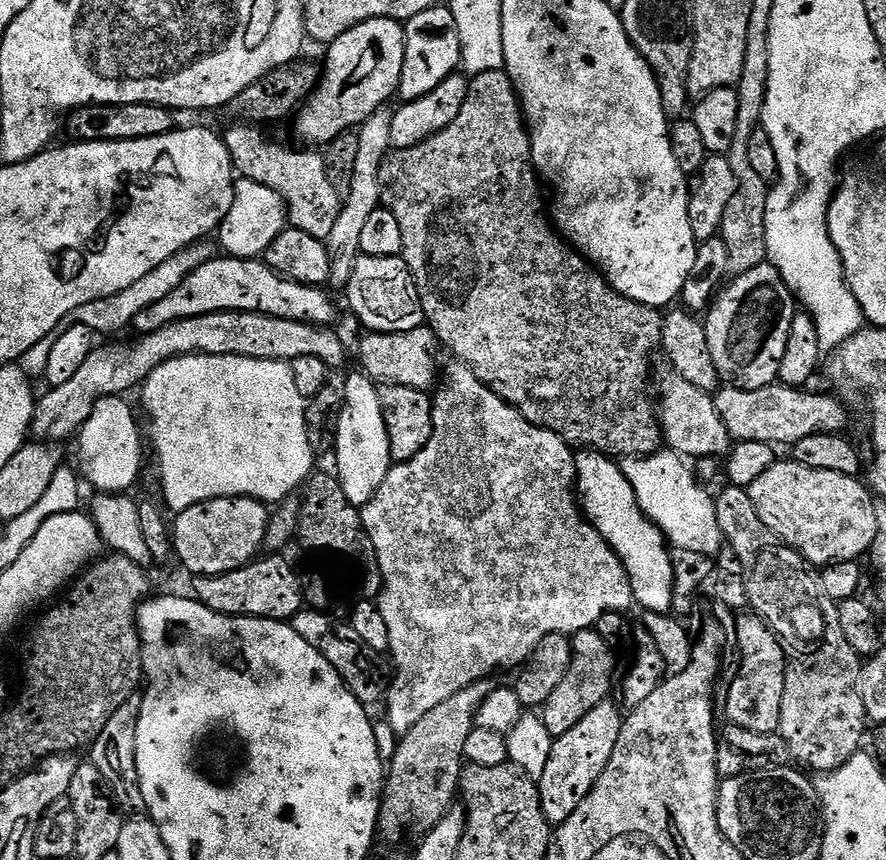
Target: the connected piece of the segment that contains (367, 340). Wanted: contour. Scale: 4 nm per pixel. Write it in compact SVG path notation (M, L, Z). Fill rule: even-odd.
M427 326L409 332L368 332L361 338L358 363L364 375L369 376L377 385L397 384L428 390L437 383L436 360L432 357L435 348L438 348L436 335Z

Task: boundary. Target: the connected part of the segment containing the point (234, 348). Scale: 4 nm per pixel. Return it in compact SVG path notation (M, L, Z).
M218 312L202 314L200 317L186 318L182 321L170 322L153 333L141 335L136 345L108 344L105 348L96 346L92 349L86 362L75 371L74 378L57 388L49 387L44 397L42 395L35 401L33 410L31 435L40 442L60 442L77 435L80 429L94 414L94 406L103 396L120 396L128 394L132 387L143 385L144 381L158 366L179 356L245 356L255 360L282 360L291 362L298 358L322 358L329 370L336 370L343 366L346 355L338 334L331 327L318 324L307 324L300 321L287 321L286 318L267 316L258 312Z

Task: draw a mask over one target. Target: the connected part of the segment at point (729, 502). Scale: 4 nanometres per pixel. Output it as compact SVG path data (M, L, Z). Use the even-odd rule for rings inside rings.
M732 485L725 489L720 496L718 494L715 497L715 517L719 530L725 536L727 547L734 550L735 556L742 562L751 611L776 635L784 651L784 659L788 662L786 690L782 696L780 737L784 739L786 746L790 746L792 759L801 769L809 773L816 772L815 774L833 772L841 768L854 753L861 751L864 727L869 727L870 724L860 689L862 658L854 650L854 646L846 642L842 626L838 626L837 601L831 600L822 590L819 579L808 573L808 561L772 535L770 528L758 517L747 489Z

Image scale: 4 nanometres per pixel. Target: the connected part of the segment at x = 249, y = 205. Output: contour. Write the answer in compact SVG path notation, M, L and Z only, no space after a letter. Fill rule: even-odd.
M240 178L235 181L234 189L230 210L218 229L219 247L234 259L263 257L274 240L289 227L288 208L282 198L278 198L270 186L262 186L262 182Z

